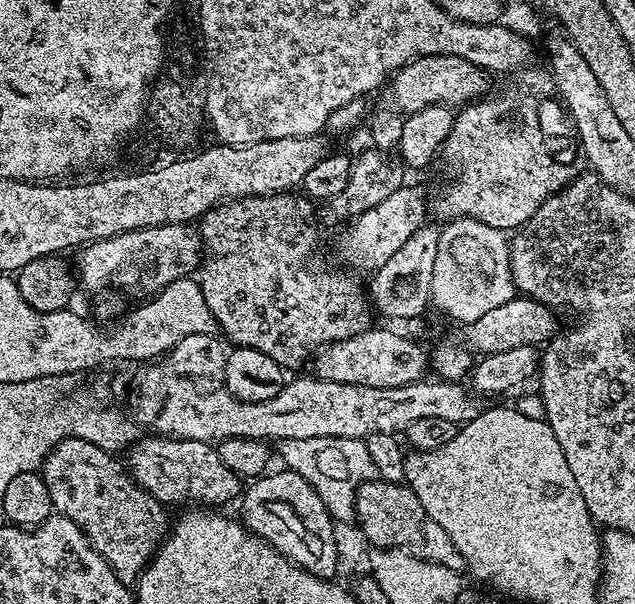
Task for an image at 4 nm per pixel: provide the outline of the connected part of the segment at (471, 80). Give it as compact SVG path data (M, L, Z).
M430 54L428 58L415 58L401 69L395 71L390 79L391 98L396 110L404 115L421 112L430 106L462 107L474 102L488 93L488 75L469 60L448 54Z

